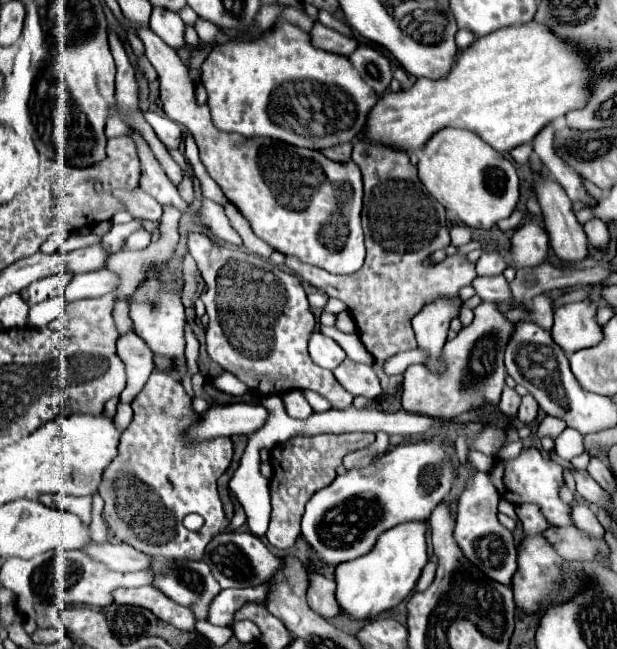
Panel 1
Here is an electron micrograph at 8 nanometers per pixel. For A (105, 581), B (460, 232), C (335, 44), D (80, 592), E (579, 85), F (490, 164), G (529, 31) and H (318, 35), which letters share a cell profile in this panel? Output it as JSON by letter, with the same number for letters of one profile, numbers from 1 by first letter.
{"A":1,"B":2,"C":3,"D":1,"E":4,"F":5,"G":4,"H":3}

